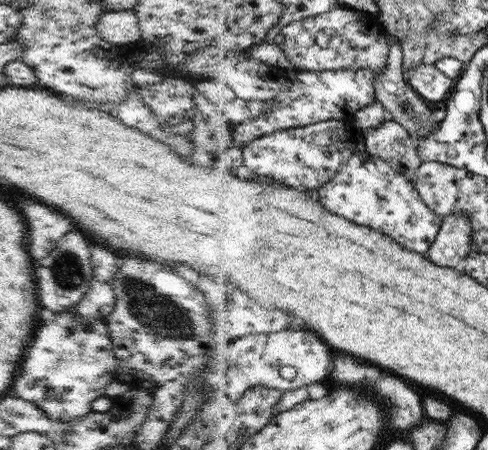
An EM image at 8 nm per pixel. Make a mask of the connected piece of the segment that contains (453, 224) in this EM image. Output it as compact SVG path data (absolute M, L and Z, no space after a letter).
M456 212L445 217L439 238L426 255L437 266L455 269L472 251L471 234L472 222L464 212Z

